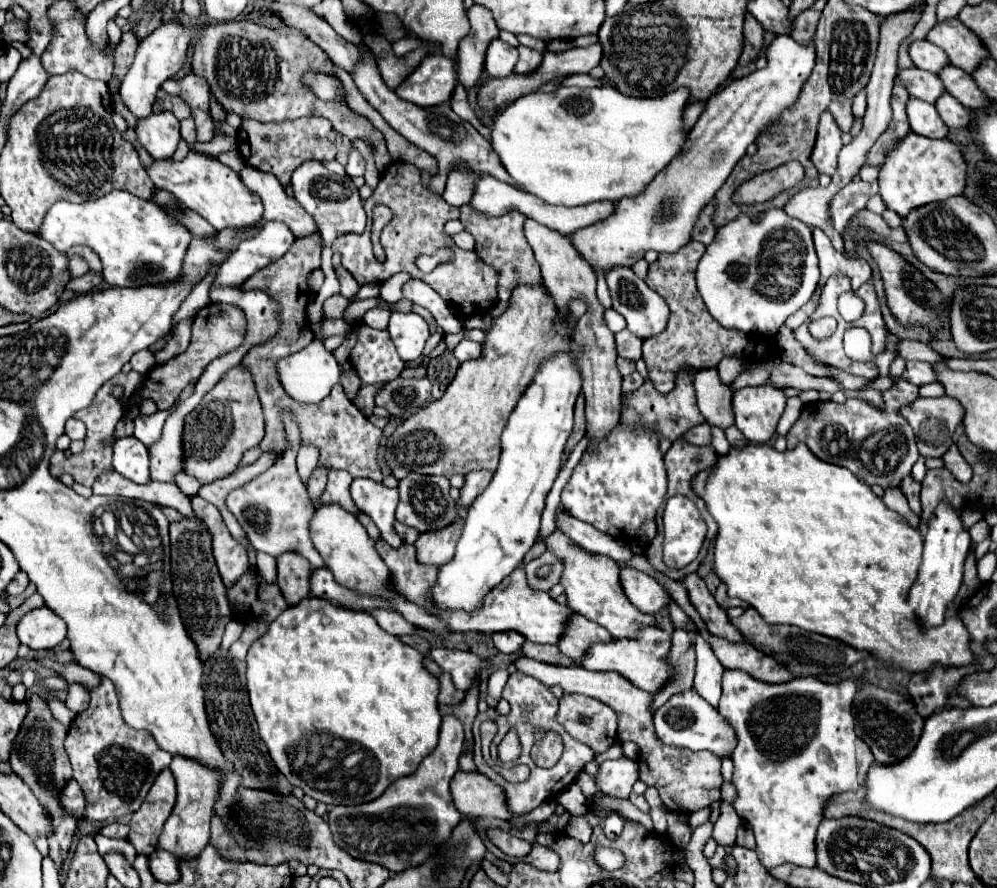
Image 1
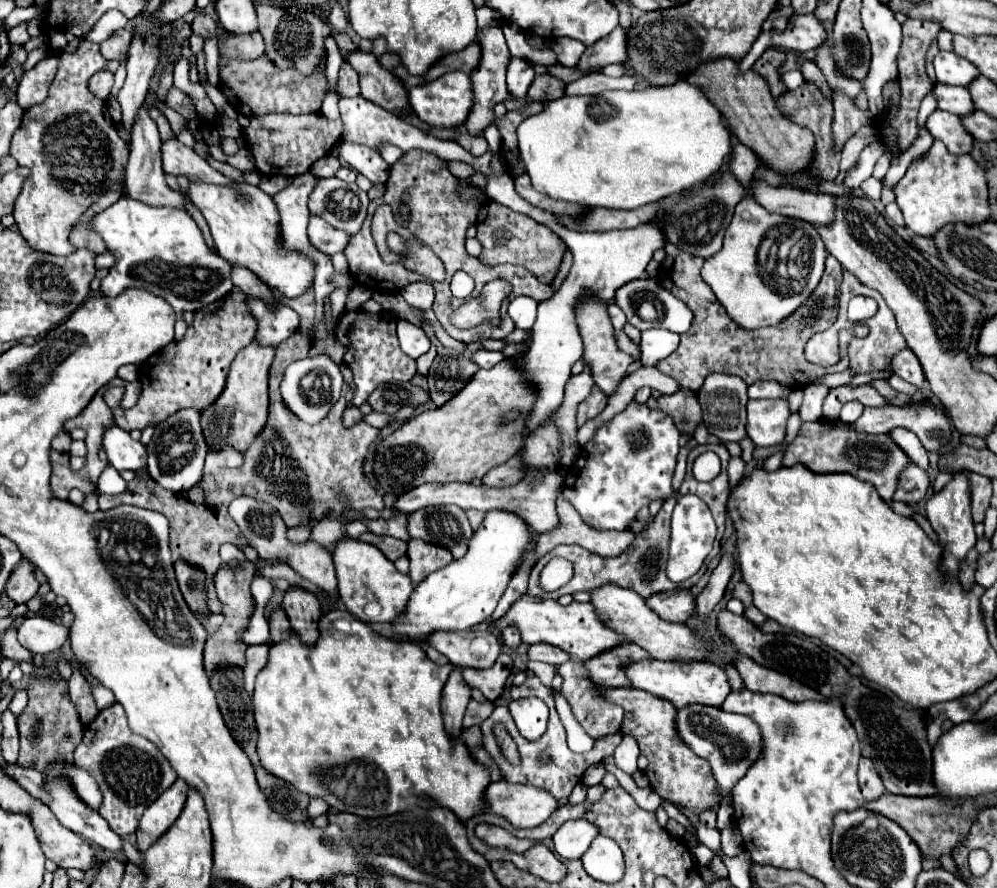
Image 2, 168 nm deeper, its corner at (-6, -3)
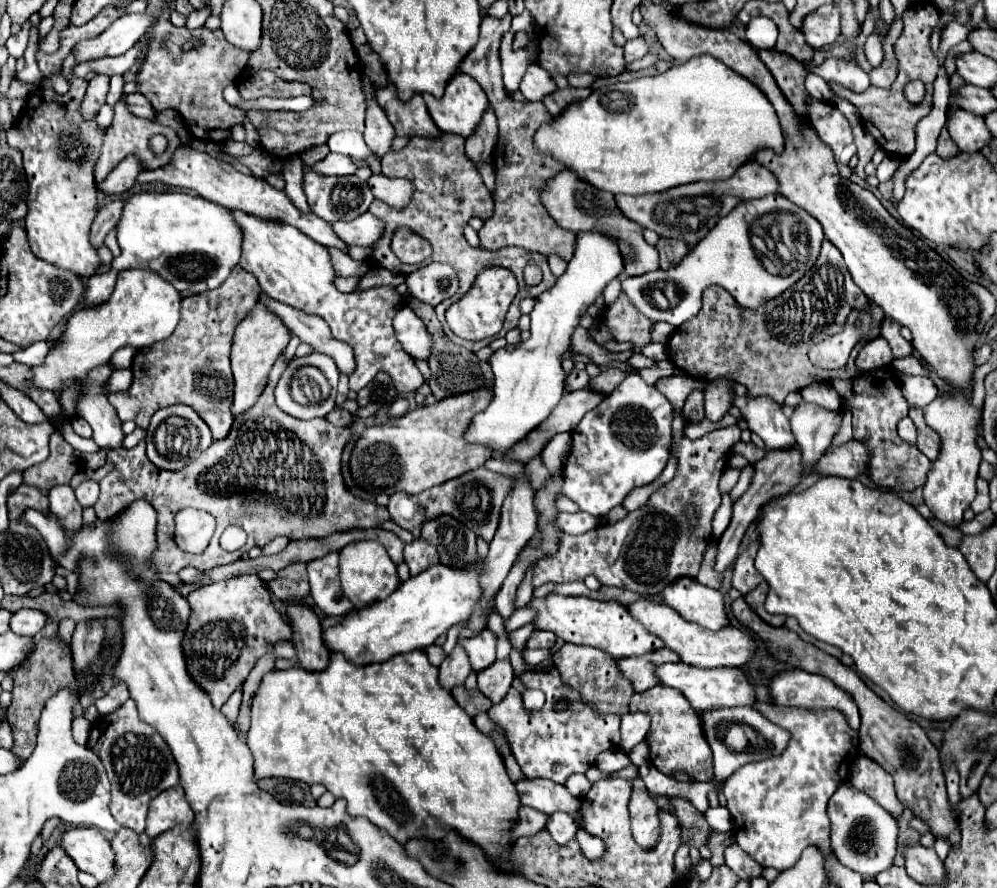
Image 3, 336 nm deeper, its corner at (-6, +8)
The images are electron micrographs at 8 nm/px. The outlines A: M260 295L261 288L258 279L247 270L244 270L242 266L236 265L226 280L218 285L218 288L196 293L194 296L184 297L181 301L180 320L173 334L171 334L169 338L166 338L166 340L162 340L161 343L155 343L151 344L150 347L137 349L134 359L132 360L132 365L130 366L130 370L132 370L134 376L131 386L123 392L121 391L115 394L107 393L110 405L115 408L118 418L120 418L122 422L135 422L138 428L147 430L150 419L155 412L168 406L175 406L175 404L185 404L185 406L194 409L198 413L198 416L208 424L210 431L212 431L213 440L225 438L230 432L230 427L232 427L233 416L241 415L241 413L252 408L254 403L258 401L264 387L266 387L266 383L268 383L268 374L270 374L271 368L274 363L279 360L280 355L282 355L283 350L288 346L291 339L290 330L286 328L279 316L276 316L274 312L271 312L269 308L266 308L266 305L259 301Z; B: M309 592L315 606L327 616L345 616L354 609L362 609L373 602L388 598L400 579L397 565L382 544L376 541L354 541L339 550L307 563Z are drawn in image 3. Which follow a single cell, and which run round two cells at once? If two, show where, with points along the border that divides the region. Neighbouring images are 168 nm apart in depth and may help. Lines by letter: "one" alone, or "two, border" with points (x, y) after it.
A: two, border (259, 301), (235, 326), (232, 336), (229, 359), (234, 385), (230, 405), (233, 415)
B: two, border (339, 553), (338, 577), (340, 587), (355, 608)

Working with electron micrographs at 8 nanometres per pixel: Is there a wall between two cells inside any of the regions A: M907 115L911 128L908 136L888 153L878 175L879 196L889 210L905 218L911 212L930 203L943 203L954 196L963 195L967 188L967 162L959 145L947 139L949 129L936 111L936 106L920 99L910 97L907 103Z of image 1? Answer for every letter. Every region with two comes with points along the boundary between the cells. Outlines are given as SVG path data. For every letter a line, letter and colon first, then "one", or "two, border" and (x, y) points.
A: two, border (911, 132), (914, 131), (927, 137), (946, 139)

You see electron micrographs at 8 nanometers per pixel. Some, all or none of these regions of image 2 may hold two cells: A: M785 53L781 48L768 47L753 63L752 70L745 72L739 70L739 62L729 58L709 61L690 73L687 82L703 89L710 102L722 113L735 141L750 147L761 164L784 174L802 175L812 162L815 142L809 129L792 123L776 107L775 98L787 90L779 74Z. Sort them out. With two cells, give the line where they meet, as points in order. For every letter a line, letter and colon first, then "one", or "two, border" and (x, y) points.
A: two, border (752, 70), (764, 80), (769, 92), (775, 97)

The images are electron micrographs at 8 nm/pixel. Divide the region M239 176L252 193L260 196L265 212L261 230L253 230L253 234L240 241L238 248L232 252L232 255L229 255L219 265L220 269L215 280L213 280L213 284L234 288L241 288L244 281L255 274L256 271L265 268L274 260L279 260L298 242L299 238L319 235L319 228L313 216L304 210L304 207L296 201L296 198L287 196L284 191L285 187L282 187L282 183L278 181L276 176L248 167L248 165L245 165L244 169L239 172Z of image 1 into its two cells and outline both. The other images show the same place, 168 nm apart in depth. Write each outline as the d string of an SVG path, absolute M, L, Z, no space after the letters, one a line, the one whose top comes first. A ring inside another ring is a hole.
M248 165L239 172L239 176L252 193L260 196L265 211L263 221L277 220L288 225L297 239L319 235L313 216L304 210L296 198L287 196L285 187L276 176Z
M277 220L263 221L261 230L253 230L253 234L245 238L245 240L240 241L238 248L232 252L232 255L229 255L225 261L220 263L220 269L217 272L215 280L213 280L213 284L241 288L247 278L250 278L252 274L255 274L261 268L265 268L265 266L274 262L274 260L279 260L297 242L296 235L291 232L288 225Z

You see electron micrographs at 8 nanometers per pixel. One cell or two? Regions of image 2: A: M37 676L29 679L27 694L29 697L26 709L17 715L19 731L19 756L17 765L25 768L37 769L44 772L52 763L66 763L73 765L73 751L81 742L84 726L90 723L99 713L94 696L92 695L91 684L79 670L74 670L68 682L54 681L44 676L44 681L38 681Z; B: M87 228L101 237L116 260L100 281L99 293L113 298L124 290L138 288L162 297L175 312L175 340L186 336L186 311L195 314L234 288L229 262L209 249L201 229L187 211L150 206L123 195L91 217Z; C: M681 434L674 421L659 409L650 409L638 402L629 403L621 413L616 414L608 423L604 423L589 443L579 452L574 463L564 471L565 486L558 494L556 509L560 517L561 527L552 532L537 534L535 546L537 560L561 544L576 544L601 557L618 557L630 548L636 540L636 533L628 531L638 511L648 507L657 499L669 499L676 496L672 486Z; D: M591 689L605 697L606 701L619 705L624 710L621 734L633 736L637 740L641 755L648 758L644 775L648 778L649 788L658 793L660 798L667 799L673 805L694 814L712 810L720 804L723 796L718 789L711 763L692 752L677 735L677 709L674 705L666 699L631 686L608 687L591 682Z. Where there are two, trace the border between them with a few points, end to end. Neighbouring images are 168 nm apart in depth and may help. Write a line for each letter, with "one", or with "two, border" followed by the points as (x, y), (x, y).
A: two, border (67, 682), (69, 700), (77, 711), (79, 719), (84, 724)
B: one
C: two, border (563, 492), (563, 496), (583, 522), (598, 530), (627, 530)
D: one

